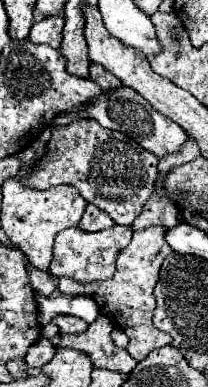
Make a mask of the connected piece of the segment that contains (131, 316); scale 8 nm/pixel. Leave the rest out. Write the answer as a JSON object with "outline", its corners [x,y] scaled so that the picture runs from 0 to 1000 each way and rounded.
{"outline":[[[702,587],[702,592],[644,597],[625,633],[567,654],[558,700],[548,700],[538,721],[442,726],[442,731],[375,731],[346,716],[279,721],[288,757],[308,757],[308,762],[423,762],[471,783],[481,809],[510,814],[548,835],[548,845],[587,850],[625,871],[615,912],[654,933],[683,933],[721,907],[827,886],[827,871],[808,860],[779,860],[769,850],[750,850],[731,835],[731,804],[750,788],[731,752],[760,731],[769,685],[808,654],[837,654],[817,643],[817,633],[788,623],[788,592],[798,587]]]}

